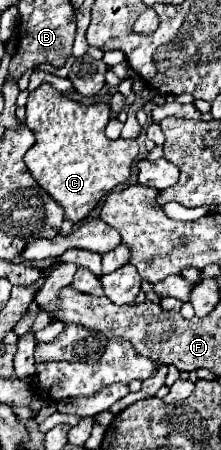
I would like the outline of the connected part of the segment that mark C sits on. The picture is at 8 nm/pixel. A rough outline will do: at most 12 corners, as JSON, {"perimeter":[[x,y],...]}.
{"perimeter":[[40,84],[24,162],[70,222],[130,176],[110,108]]}

